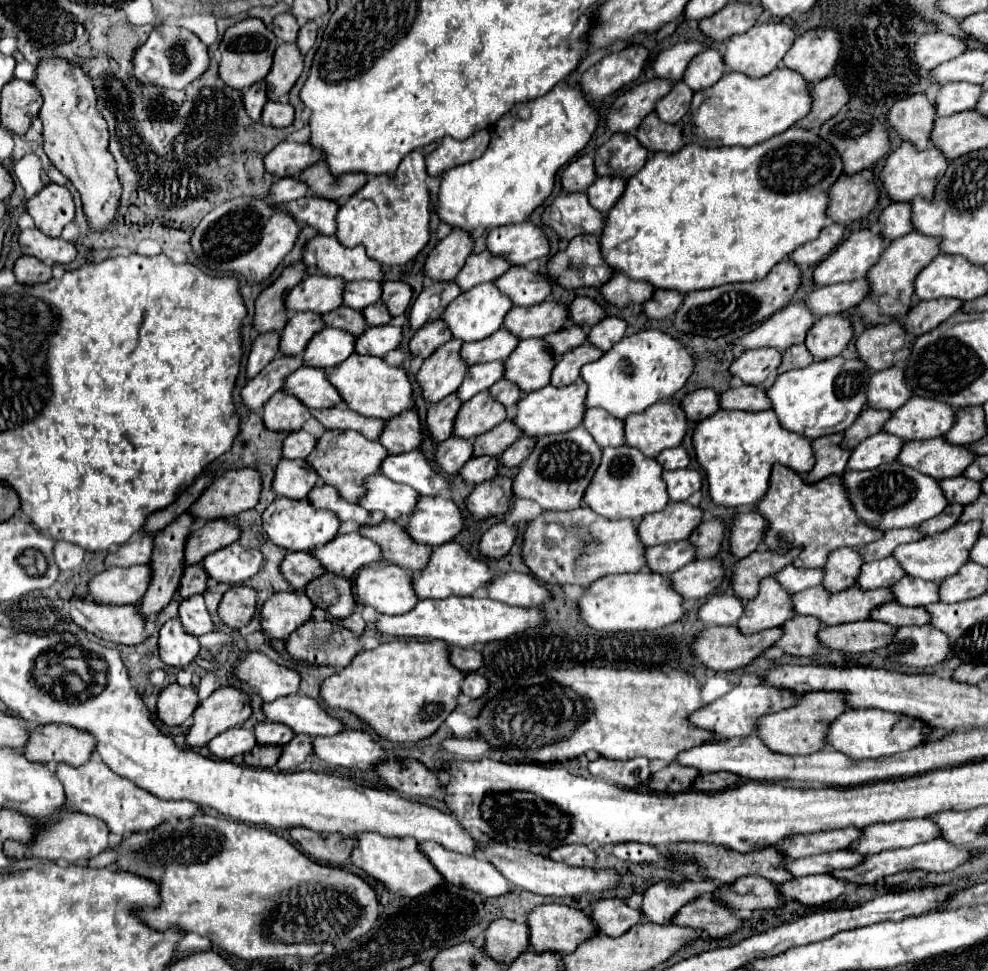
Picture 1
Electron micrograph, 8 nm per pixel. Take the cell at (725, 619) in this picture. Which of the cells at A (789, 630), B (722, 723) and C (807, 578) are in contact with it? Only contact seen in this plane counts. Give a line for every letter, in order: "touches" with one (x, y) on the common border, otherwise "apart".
A: apart
B: apart
C: apart

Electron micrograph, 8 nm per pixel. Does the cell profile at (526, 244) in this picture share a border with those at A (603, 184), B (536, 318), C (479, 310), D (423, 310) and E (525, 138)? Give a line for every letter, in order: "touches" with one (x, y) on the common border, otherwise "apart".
A: apart
B: apart
C: apart
D: apart
E: touches (509, 223)

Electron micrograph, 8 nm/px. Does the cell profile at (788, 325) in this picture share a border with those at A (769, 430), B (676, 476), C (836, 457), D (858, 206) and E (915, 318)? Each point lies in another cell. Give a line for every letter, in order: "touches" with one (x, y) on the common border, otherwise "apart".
A: apart
B: apart
C: apart
D: apart
E: apart

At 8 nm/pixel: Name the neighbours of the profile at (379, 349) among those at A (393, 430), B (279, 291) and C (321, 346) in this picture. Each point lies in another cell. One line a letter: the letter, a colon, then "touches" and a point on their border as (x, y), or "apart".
A: apart
B: apart
C: touches (354, 344)

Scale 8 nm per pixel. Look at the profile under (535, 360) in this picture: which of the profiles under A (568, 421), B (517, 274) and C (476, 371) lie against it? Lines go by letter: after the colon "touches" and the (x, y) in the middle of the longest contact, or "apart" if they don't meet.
A: touches (536, 389)
B: apart
C: touches (503, 369)

